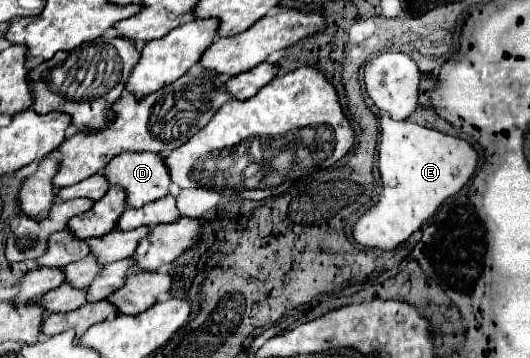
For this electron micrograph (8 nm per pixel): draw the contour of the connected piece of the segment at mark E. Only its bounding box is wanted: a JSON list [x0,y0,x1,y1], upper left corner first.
[354,112,478,250]

